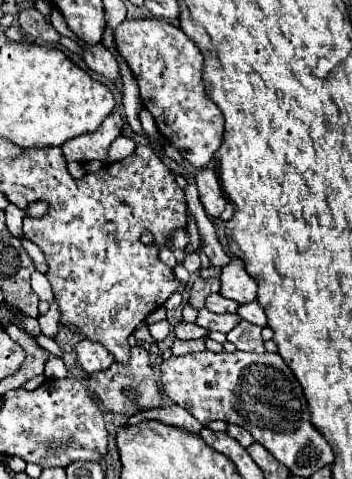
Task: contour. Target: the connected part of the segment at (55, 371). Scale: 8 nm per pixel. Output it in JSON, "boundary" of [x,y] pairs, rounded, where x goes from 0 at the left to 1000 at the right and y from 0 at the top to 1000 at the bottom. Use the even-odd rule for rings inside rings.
{"boundary":[[[139,737],[125,781],[136,791],[179,791],[190,787],[190,768],[173,747]]]}

